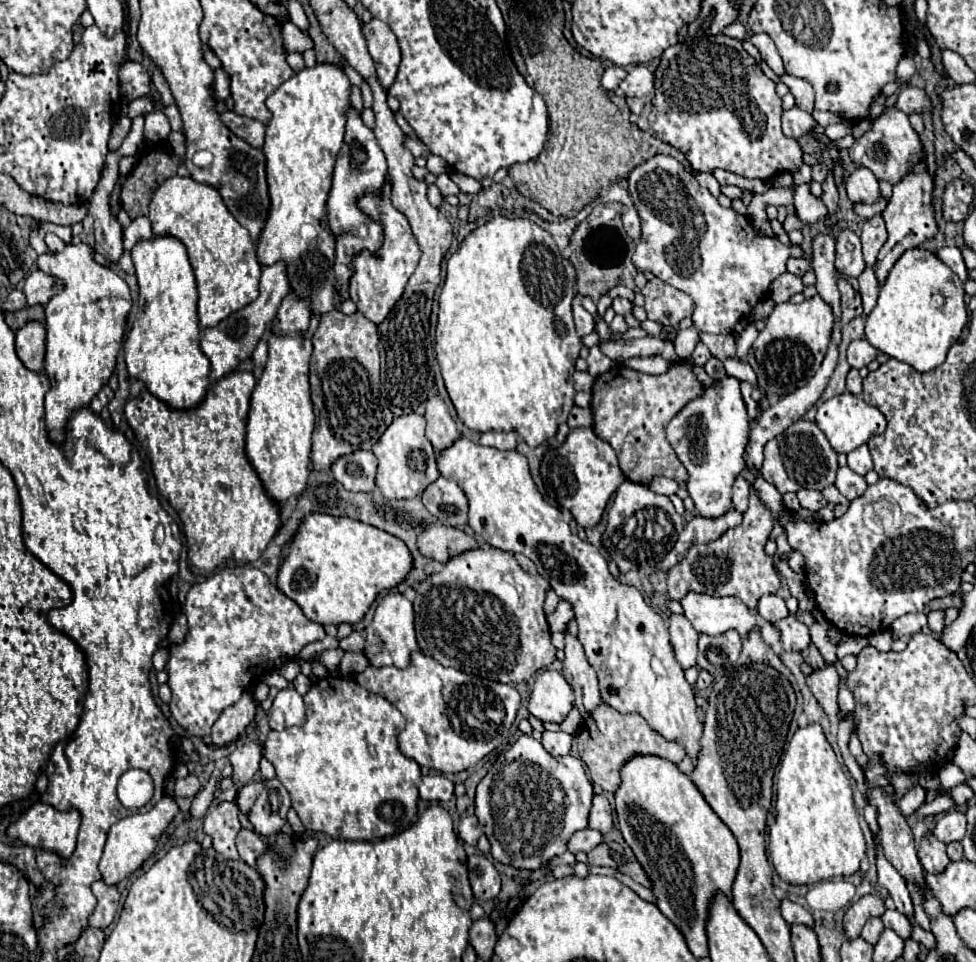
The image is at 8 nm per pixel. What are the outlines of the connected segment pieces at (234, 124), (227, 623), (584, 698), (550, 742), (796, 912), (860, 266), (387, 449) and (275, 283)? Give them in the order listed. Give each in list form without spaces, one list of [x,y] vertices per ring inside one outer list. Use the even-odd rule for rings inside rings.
[[[223,110],[219,112],[219,118],[221,122],[241,140],[245,140],[247,144],[251,144],[253,148],[261,148],[263,146],[263,138],[265,138],[265,124],[257,122],[257,120],[251,120],[251,118],[245,118],[245,116],[239,116],[231,110]]]
[[[251,566],[225,568],[209,576],[205,582],[191,586],[185,602],[185,616],[189,620],[189,632],[181,644],[171,646],[171,656],[165,666],[169,674],[167,684],[173,690],[169,708],[173,718],[189,734],[199,738],[211,734],[211,726],[219,714],[227,706],[235,704],[251,682],[259,682],[267,672],[279,668],[283,662],[293,660],[305,644],[325,636],[321,624],[305,618],[301,608],[291,598],[279,592],[261,570]]]
[[[565,632],[565,660],[563,660],[563,676],[573,688],[577,696],[577,708],[581,710],[583,718],[589,718],[593,706],[601,702],[599,688],[597,688],[597,674],[593,666],[587,662],[583,646],[577,636]]]
[[[543,732],[541,744],[551,756],[565,756],[571,750],[573,736],[567,732]]]
[[[789,898],[781,900],[781,916],[789,922],[789,924],[805,924],[809,928],[813,928],[813,916],[799,904],[791,902]]]
[[[841,230],[837,236],[837,260],[835,268],[851,278],[857,278],[865,270],[861,254],[861,240],[853,230]]]
[[[419,414],[395,418],[377,444],[373,444],[373,454],[379,460],[377,488],[385,494],[385,498],[415,498],[421,490],[425,490],[425,486],[429,486],[429,482],[439,478],[433,446],[425,436],[425,418]]]
[[[277,262],[273,266],[267,266],[267,268],[263,268],[263,274],[261,274],[257,300],[253,300],[243,310],[239,310],[239,312],[231,314],[229,318],[225,318],[215,328],[207,328],[203,332],[201,350],[211,360],[211,378],[213,380],[219,380],[219,378],[227,376],[229,372],[233,372],[239,366],[239,362],[243,362],[243,360],[247,360],[251,356],[253,348],[261,340],[263,332],[267,330],[267,324],[275,318],[277,306],[287,296],[287,290],[289,290],[289,280],[287,280],[287,274],[285,274],[285,264]],[[253,342],[255,342],[255,346],[253,346]]]

